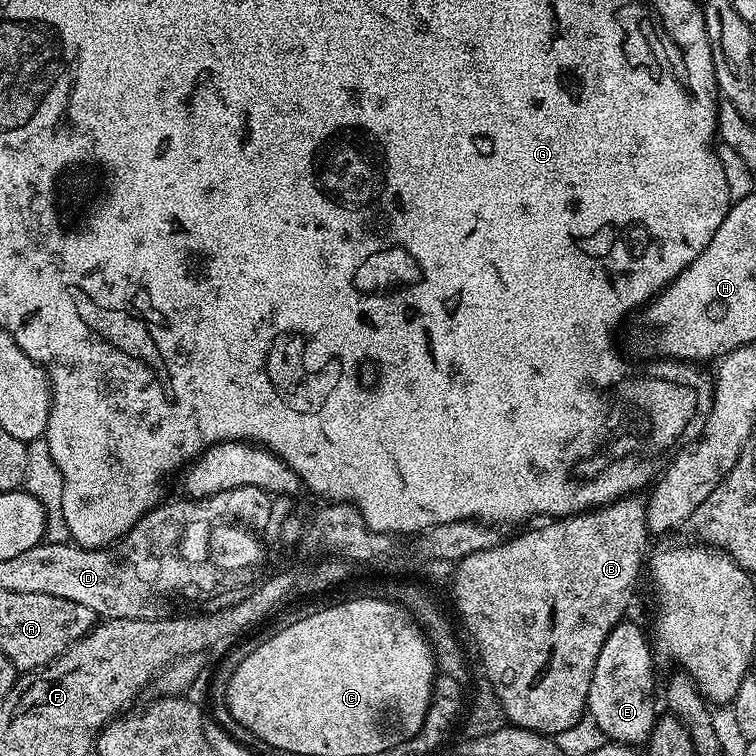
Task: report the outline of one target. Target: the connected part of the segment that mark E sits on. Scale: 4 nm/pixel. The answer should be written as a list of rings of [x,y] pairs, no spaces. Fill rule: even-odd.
[[[621,620],[602,642],[598,662],[594,662],[594,678],[590,678],[587,715],[597,723],[598,729],[609,741],[618,744],[644,746],[656,724],[658,715],[658,680],[652,669],[654,648],[644,632],[632,621]]]

